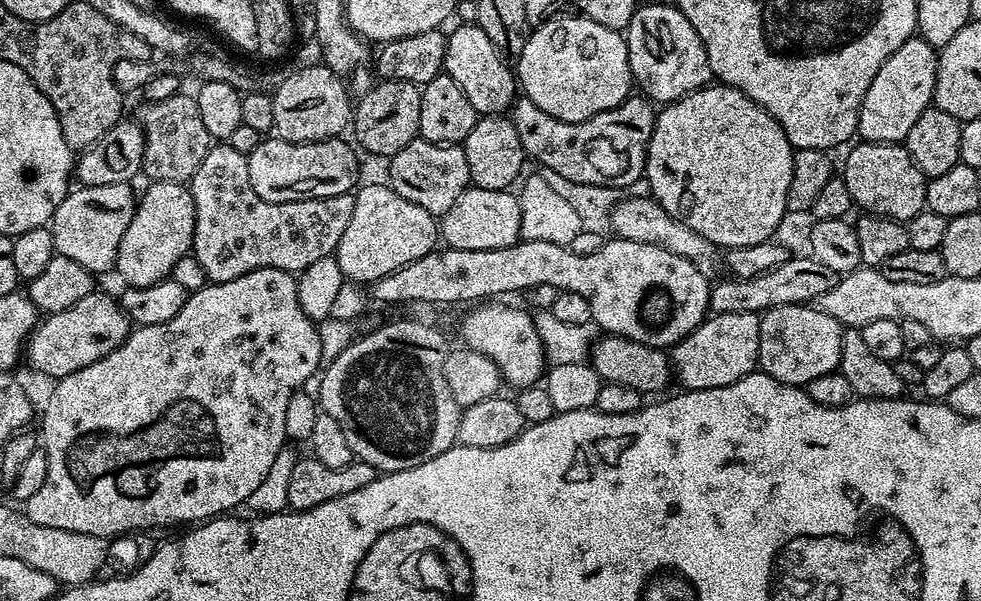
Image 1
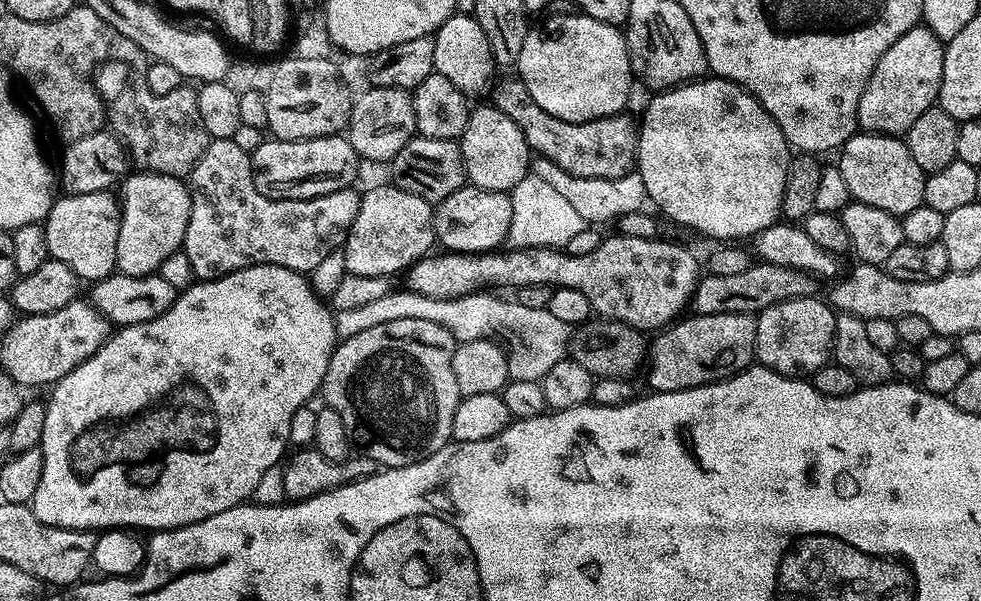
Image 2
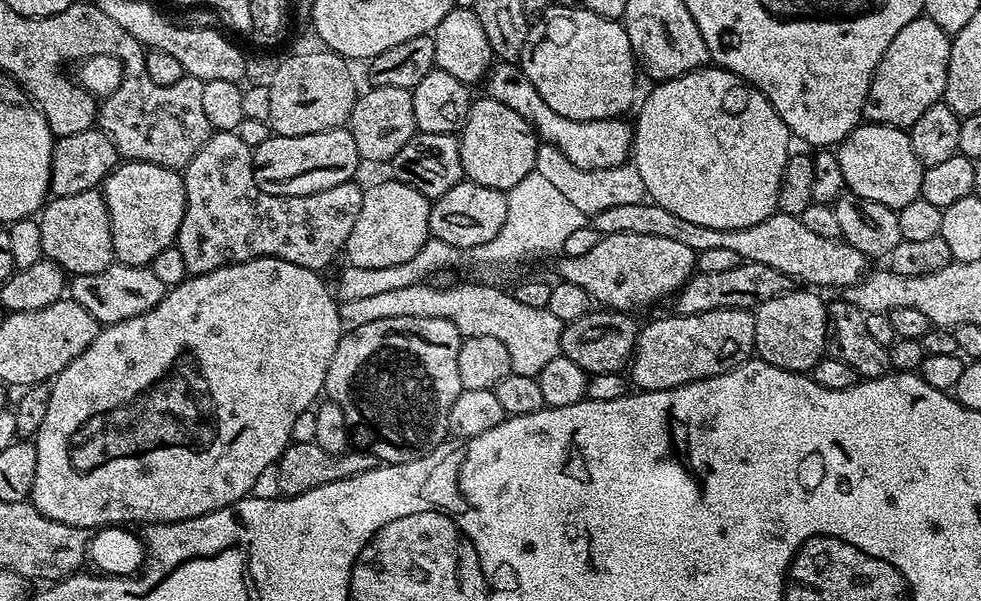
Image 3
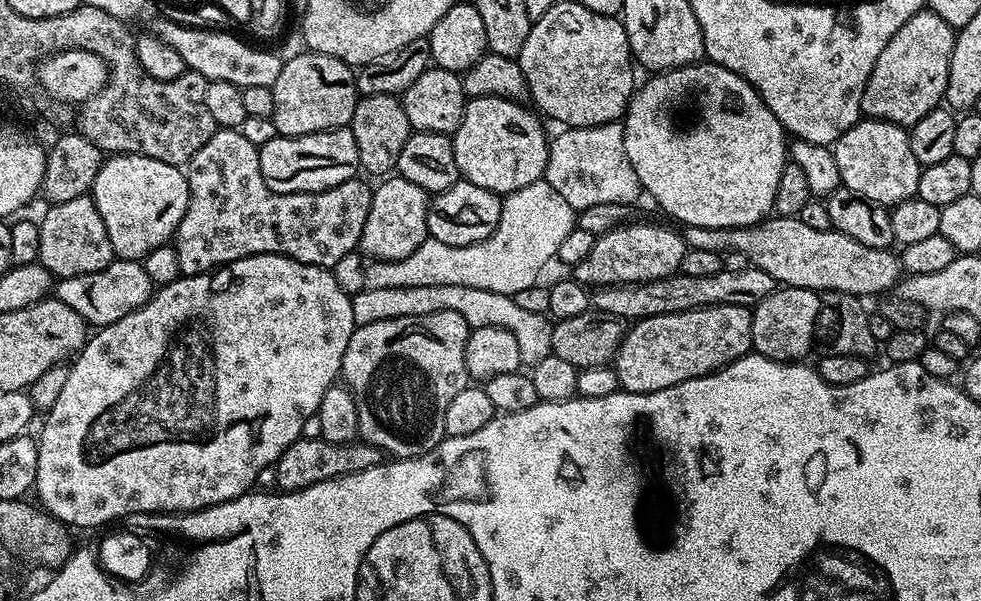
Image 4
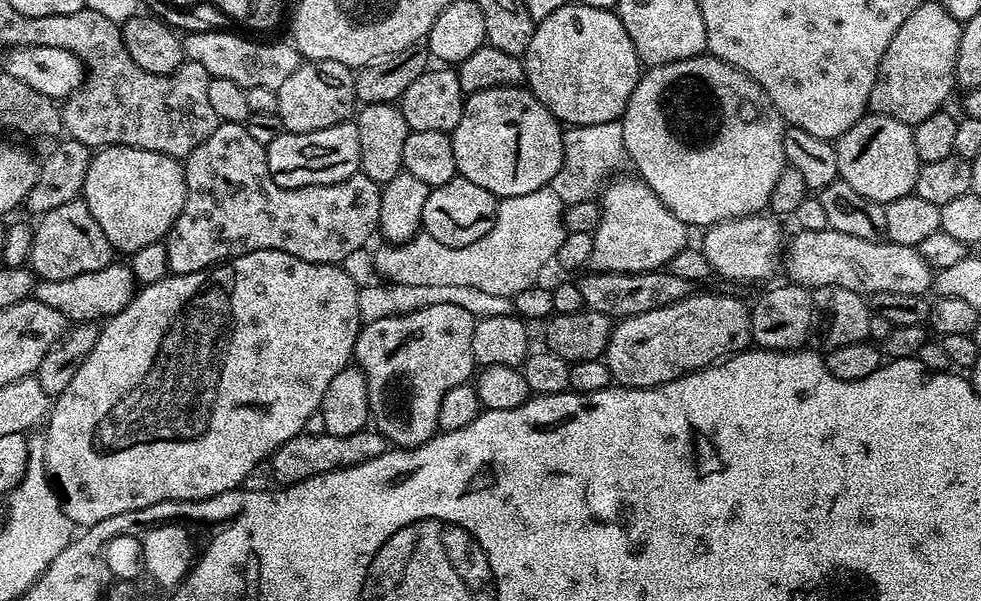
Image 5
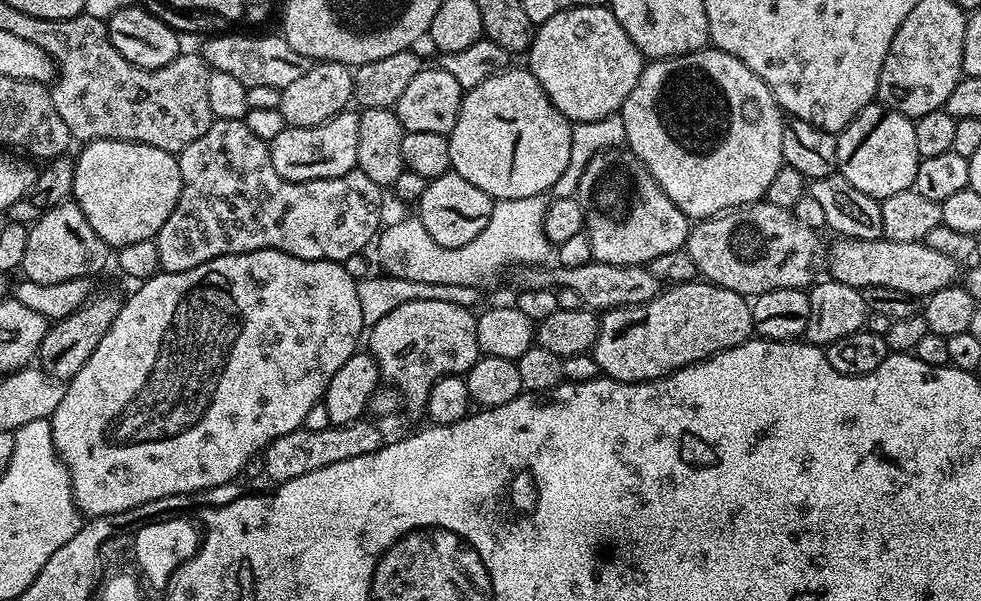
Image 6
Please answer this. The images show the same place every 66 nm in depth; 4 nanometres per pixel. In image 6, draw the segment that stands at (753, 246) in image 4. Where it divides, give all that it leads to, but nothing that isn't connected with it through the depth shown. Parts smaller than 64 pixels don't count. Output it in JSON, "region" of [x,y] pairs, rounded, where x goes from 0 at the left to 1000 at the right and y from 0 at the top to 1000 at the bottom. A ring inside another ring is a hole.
{"region":[[[863,396],[849,398],[848,414],[843,414],[842,433],[844,426],[844,453],[843,458],[847,464],[854,469],[862,469],[862,476],[871,476],[875,481],[886,479],[887,476],[899,476],[900,479],[906,479],[907,483],[919,483],[919,489],[928,489],[929,493],[937,493],[939,496],[945,496],[948,489],[952,489],[956,483],[960,483],[964,476],[976,471],[977,461],[975,461],[975,446],[977,446],[977,434],[972,429],[964,429],[964,423],[957,421],[956,416],[948,416],[948,409],[944,409],[940,403],[911,403],[910,399],[865,399]]]}

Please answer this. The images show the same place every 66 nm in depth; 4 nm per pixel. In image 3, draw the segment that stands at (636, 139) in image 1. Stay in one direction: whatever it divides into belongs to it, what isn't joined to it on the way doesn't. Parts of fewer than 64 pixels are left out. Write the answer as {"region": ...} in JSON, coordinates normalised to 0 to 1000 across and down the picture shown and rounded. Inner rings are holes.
{"region":[[[510,103],[498,118],[495,128],[497,140],[496,165],[512,170],[512,176],[520,176],[524,190],[528,190],[538,205],[543,220],[554,238],[567,245],[572,256],[595,285],[614,285],[641,271],[644,260],[646,213],[639,198],[627,200],[582,200],[573,196],[557,170],[552,170],[552,156],[544,150],[544,136],[536,130],[536,123],[526,103]]]}

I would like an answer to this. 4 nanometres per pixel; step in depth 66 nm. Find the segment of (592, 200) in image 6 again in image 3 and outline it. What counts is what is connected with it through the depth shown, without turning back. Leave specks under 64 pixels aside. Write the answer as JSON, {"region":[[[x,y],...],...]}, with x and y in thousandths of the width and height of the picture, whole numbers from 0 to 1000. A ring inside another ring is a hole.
{"region":[[[622,389],[621,393],[613,393],[610,409],[606,409],[606,416],[600,416],[597,423],[589,423],[588,426],[575,426],[572,431],[571,456],[569,456],[571,466],[577,469],[585,469],[585,476],[593,476],[593,483],[597,483],[597,489],[601,489],[604,501],[609,507],[615,509],[617,514],[625,519],[639,519],[641,522],[648,522],[651,512],[661,512],[664,506],[669,506],[672,499],[688,494],[689,488],[693,484],[693,478],[698,473],[703,461],[707,458],[707,448],[709,444],[710,421],[703,416],[703,409],[695,409],[695,403],[687,403],[684,396],[671,396],[670,393],[664,393],[663,389]]]}

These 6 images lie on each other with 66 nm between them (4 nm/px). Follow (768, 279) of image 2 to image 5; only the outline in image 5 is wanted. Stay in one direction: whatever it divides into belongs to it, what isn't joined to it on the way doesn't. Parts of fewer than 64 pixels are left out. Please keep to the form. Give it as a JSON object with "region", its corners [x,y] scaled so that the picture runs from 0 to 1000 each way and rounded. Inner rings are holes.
{"region":[[[684,449],[647,453],[646,456],[600,451],[595,458],[590,461],[589,471],[593,483],[596,514],[625,529],[659,522],[659,516],[671,516],[675,509],[683,509],[687,502],[706,491],[707,486],[707,474],[699,469],[699,463],[691,463],[691,456],[687,456]]]}

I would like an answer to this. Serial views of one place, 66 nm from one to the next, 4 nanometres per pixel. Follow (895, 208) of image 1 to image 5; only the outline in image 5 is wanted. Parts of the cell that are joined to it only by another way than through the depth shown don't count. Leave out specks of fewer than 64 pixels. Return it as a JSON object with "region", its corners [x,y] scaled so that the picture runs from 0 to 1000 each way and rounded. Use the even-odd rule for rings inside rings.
{"region":[[[882,190],[863,223],[851,235],[851,243],[855,298],[875,316],[875,323],[903,341],[933,321],[940,268],[934,248],[934,228],[927,208],[906,193]]]}

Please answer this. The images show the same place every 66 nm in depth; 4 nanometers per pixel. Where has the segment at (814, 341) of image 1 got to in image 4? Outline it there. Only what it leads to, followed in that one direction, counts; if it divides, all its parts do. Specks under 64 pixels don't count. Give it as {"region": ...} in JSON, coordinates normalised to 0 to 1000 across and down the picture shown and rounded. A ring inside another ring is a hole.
{"region":[[[792,478],[767,512],[767,577],[770,591],[786,599],[815,602],[828,579],[832,559],[832,531],[836,526],[838,493],[825,479]]]}

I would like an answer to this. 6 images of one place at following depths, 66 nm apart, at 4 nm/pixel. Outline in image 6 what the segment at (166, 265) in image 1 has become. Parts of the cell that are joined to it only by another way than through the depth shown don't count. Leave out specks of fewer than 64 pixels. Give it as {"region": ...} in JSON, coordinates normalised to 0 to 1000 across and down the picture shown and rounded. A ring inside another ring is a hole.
{"region":[[[92,233],[83,246],[86,248],[83,250],[82,261],[77,260],[75,266],[74,313],[71,326],[84,349],[84,356],[88,356],[88,369],[92,369],[92,376],[96,376],[100,396],[104,396],[104,403],[108,403],[111,414],[114,416],[120,416],[124,409],[133,409],[133,403],[149,403],[158,396],[161,383],[165,383],[165,369],[169,369],[169,363],[173,363],[173,356],[183,328],[186,290],[183,288],[182,265],[176,255],[170,253],[169,250],[161,250],[161,243],[149,243],[148,240],[133,236],[131,233]]]}

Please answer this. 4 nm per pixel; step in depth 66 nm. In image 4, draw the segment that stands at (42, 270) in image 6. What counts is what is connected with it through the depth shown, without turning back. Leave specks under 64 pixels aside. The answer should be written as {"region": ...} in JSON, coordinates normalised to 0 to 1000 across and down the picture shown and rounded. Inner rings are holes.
{"region":[[[86,324],[69,336],[52,341],[45,361],[40,361],[41,423],[39,438],[47,443],[54,461],[78,459],[80,456],[96,456],[96,449],[104,449],[116,429],[112,409],[112,389],[108,389],[108,369],[104,369],[104,356],[100,356],[100,343],[93,324]]]}

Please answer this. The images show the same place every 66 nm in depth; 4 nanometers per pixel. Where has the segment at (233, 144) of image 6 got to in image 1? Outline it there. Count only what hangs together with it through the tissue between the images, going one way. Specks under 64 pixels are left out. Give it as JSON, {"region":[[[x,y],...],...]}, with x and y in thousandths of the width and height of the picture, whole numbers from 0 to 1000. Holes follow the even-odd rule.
{"region":[[[231,236],[217,238],[210,263],[206,263],[206,276],[198,283],[194,311],[200,351],[195,424],[202,429],[206,449],[210,449],[210,463],[218,473],[239,469],[239,463],[247,463],[247,456],[268,446],[282,446],[288,453],[305,456],[312,443],[316,443],[316,436],[324,436],[324,429],[332,429],[341,421],[345,403],[357,371],[357,356],[361,356],[359,319],[291,339],[276,339],[263,329],[263,323],[259,323],[259,309],[255,309],[253,261],[243,256],[243,250],[239,250]]]}

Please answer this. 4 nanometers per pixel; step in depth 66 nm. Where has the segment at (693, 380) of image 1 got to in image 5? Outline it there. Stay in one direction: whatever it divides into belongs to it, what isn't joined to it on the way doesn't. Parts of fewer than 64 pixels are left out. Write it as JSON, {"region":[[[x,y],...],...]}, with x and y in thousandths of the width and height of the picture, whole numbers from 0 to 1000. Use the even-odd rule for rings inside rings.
{"region":[[[714,486],[659,522],[627,534],[620,581],[614,597],[622,609],[629,641],[637,646],[670,646],[704,619],[733,606],[759,584],[768,571],[767,516],[750,493],[738,486]]]}

